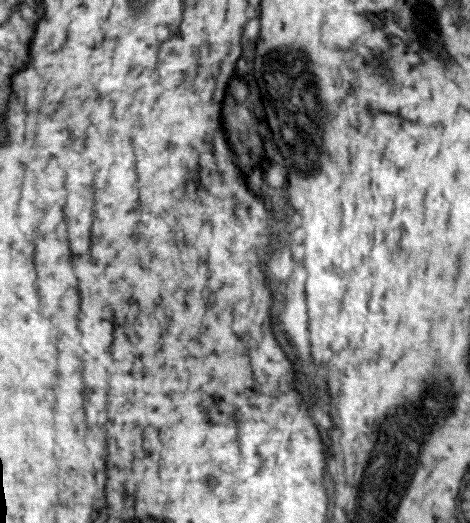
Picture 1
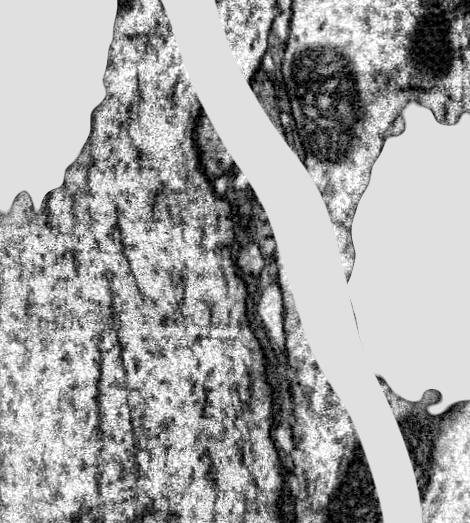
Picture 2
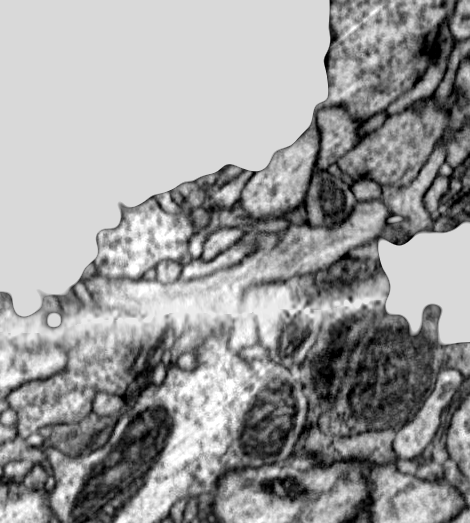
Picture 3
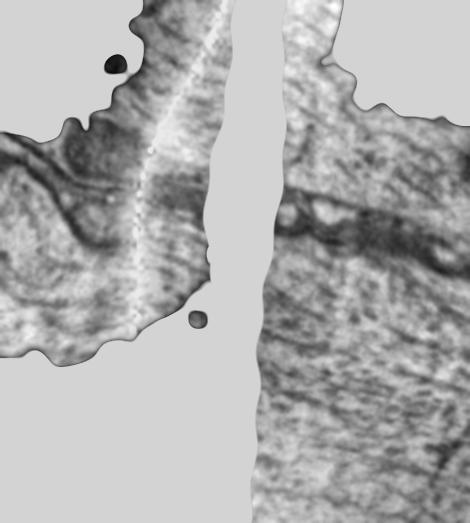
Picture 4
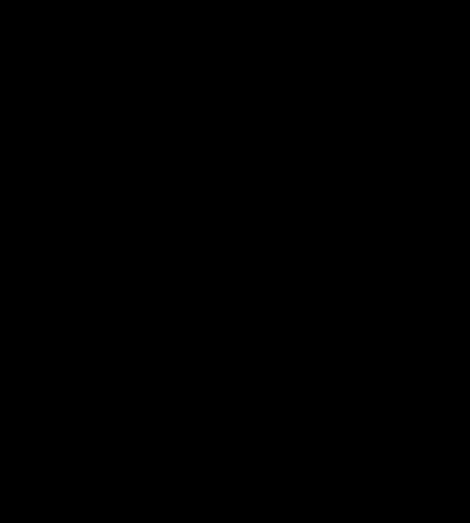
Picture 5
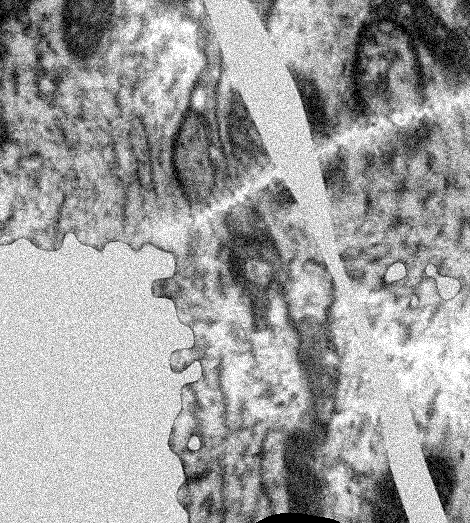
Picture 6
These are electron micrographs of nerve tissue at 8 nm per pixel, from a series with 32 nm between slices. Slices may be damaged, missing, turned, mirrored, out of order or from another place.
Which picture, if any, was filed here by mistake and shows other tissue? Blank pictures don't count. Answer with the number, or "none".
3

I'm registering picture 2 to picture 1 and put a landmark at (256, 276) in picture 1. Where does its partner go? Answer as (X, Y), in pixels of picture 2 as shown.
(229, 267)

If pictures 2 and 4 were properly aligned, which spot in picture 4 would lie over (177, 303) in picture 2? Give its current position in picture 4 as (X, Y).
(284, 304)

